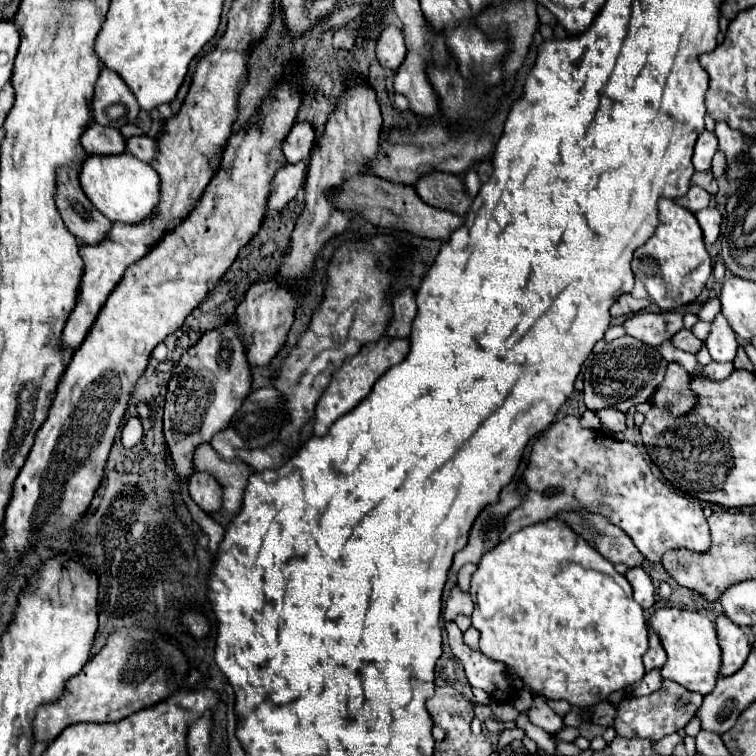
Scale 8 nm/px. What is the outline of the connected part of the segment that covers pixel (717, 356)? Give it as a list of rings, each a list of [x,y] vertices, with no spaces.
[[[721,314],[715,316],[711,334],[705,340],[705,346],[715,362],[733,362],[739,344],[737,344],[735,332],[731,332],[731,326],[727,324],[727,320]]]

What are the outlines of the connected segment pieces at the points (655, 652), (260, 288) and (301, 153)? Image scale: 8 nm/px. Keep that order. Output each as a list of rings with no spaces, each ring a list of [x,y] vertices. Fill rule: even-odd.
[[[651,630],[649,634],[649,648],[647,652],[643,654],[643,664],[645,664],[645,670],[653,670],[653,668],[661,668],[665,664],[667,656],[663,652],[663,646],[661,646],[661,640],[659,636]]]
[[[275,278],[257,280],[245,294],[245,300],[237,306],[235,312],[235,326],[239,328],[239,336],[245,344],[245,354],[249,366],[269,366],[277,352],[283,348],[287,332],[293,324],[293,312],[297,306],[297,298],[291,290],[279,286]]]
[[[299,122],[291,128],[289,136],[281,142],[281,150],[289,164],[297,164],[297,162],[305,162],[311,156],[313,144],[315,144],[313,126],[307,122]]]

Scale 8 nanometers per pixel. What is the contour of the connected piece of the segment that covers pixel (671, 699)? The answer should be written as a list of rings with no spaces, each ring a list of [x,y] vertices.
[[[663,680],[661,688],[655,690],[649,696],[625,696],[617,706],[617,716],[613,722],[613,728],[623,738],[649,738],[649,740],[661,740],[667,734],[679,732],[685,728],[685,724],[697,714],[701,708],[703,696],[699,692],[691,692],[683,688],[681,684],[673,680]]]

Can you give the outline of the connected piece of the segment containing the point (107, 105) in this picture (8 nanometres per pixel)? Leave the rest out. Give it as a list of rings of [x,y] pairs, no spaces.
[[[103,68],[95,86],[93,120],[103,126],[121,128],[131,124],[139,114],[139,104],[135,94],[129,90],[125,80],[111,68]]]

